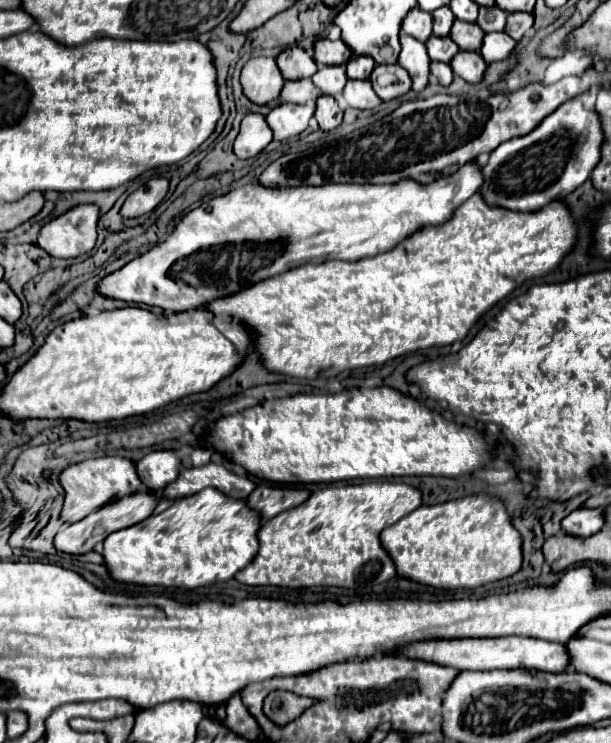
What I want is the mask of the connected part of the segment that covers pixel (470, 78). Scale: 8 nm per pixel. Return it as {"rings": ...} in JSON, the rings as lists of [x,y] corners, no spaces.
{"rings":[[[458,51],[450,61],[450,67],[454,75],[466,79],[468,83],[478,83],[486,71],[486,61],[478,51]]]}

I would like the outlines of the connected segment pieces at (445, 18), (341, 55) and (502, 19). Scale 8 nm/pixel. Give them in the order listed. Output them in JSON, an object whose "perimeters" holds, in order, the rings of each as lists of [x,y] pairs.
{"perimeters":[[[[442,7],[438,11],[432,11],[432,17],[434,17],[434,35],[446,37],[450,33],[452,23],[454,23],[454,15],[450,13],[450,9]]],[[[318,39],[314,43],[314,61],[322,63],[322,65],[344,65],[350,57],[352,57],[350,47],[340,39],[338,41]]],[[[480,7],[480,15],[476,21],[484,33],[490,31],[502,31],[506,25],[506,11],[500,11],[498,7]]]]}

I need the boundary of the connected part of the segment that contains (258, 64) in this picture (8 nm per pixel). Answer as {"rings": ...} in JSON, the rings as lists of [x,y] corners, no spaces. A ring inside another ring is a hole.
{"rings":[[[254,57],[246,61],[240,73],[240,83],[244,95],[258,105],[270,103],[278,99],[282,87],[284,87],[284,77],[276,65],[274,59],[270,57]]]}

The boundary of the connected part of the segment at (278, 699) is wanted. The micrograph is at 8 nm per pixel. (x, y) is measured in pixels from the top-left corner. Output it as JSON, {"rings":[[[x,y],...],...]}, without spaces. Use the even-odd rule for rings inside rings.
{"rings":[[[272,691],[264,699],[264,713],[268,719],[272,719],[278,727],[284,727],[286,723],[294,721],[294,717],[302,715],[306,707],[310,707],[314,701],[298,697],[290,691]]]}

